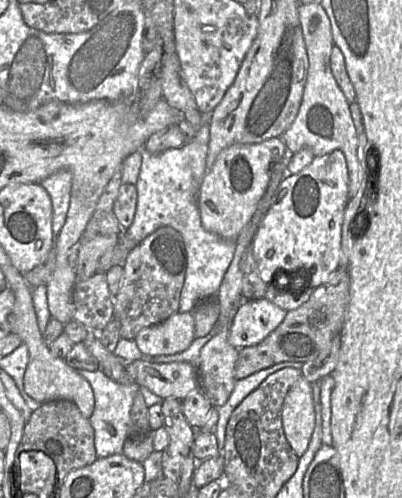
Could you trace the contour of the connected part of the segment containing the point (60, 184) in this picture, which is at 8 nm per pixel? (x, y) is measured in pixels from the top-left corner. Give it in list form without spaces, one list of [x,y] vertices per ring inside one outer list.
[[[62,169],[45,178],[40,184],[48,192],[52,202],[52,231],[55,238],[63,227],[70,205],[72,173]]]

